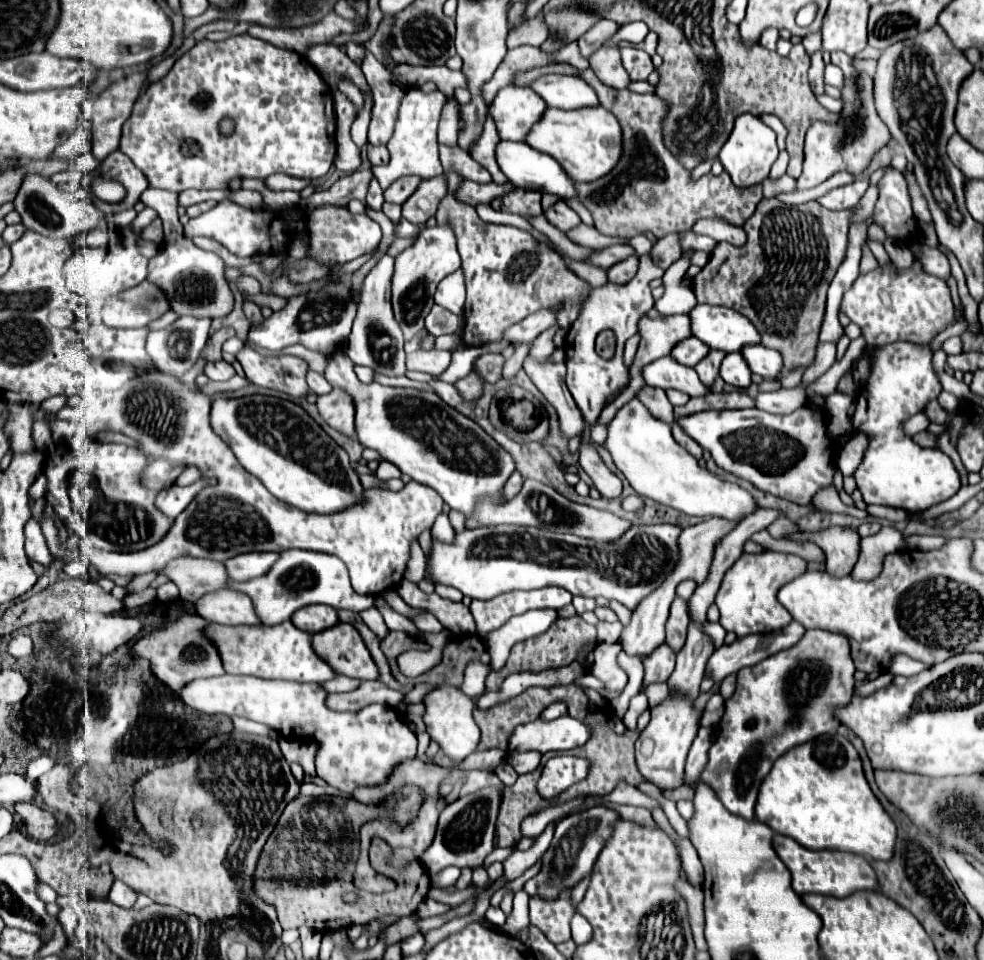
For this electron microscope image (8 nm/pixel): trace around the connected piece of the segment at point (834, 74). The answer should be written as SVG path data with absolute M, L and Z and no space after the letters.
M829 63L825 67L824 82L827 85L838 87L842 91L844 89L844 73L840 71L839 67Z

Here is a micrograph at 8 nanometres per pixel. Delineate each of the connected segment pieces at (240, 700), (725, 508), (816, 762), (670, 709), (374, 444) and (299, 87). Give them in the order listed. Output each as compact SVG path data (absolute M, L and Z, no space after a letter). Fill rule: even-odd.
M222 675L222 677L208 677L208 679L194 679L180 691L182 701L202 713L222 713L228 717L240 715L258 723L266 723L276 729L282 737L304 737L318 745L316 753L316 773L328 785L340 789L346 795L352 795L358 787L374 787L386 783L394 769L406 761L416 757L416 733L408 727L406 715L394 707L386 705L366 705L360 711L334 711L326 707L326 689L318 683L292 683L292 681L270 681L260 677L246 677L246 675Z
M636 397L626 403L610 421L604 447L610 451L616 467L624 473L638 495L674 507L680 513L740 521L758 509L752 493L748 493L738 483L724 481L710 469L702 467L694 455L690 455L682 445L674 441L670 425L654 419Z
M840 733L802 743L774 763L762 781L756 819L814 851L834 849L886 861L896 847L896 825L872 793L858 751Z
M674 691L668 693L668 697L650 709L652 719L646 725L646 729L640 733L636 741L636 763L640 773L660 789L674 789L682 783L684 773L684 761L686 753L696 739L698 723L700 723L700 711L694 707L694 699L676 695Z
M344 351L328 357L324 377L346 389L356 403L356 437L364 447L376 449L386 461L394 463L414 481L438 491L454 509L470 519L478 503L488 497L492 505L504 505L504 485L514 473L512 455L500 447L478 423L454 411L432 391L362 385L356 379L354 363Z
M230 35L224 41L198 41L190 51L186 51L170 69L170 73L160 79L158 83L152 83L134 103L130 119L122 127L122 139L120 139L120 151L128 155L134 165L146 175L150 187L154 189L166 189L174 193L182 193L186 189L228 189L232 179L266 179L274 173L286 173L292 177L308 177L318 179L324 177L334 161L336 155L336 115L334 115L334 95L330 85L322 79L320 71L314 69L314 65L300 53L274 47L272 43L266 43L262 39L256 39L252 35ZM232 119L234 131L230 135L224 135L220 131L220 121Z

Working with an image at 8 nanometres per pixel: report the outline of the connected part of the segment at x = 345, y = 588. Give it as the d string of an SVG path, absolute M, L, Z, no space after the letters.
M302 549L282 551L278 563L266 575L244 583L232 581L230 589L238 589L250 595L250 599L254 601L254 609L264 625L278 625L282 621L288 621L294 611L314 603L324 603L334 609L350 609L356 613L372 607L374 603L372 595L364 597L352 589L346 565L338 557L322 555L316 551L302 551Z

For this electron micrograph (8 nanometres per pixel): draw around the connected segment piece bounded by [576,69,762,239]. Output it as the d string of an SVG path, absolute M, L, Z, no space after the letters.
M592 69L580 71L580 77L592 83L602 107L620 119L624 131L624 153L616 169L594 183L576 183L578 199L592 213L594 225L600 233L634 237L652 231L654 237L660 239L668 233L692 229L692 225L702 217L724 217L732 225L744 225L762 199L762 185L740 189L732 183L726 171L720 177L707 173L694 181L692 171L682 167L664 145L662 119L668 115L668 103L662 97L656 93L640 95L630 89L610 89L596 79Z

